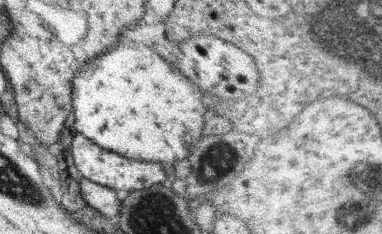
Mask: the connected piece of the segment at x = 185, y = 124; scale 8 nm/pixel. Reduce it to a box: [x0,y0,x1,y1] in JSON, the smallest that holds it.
[70,40,206,162]

